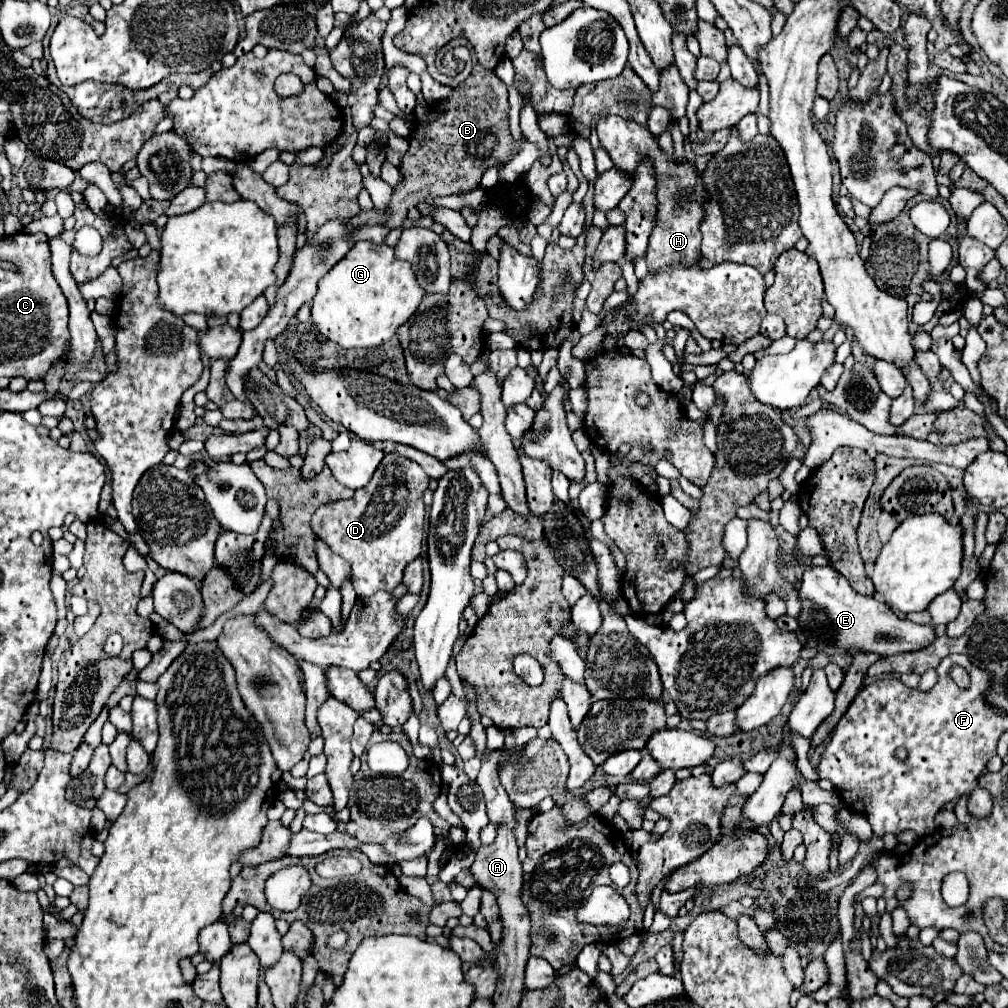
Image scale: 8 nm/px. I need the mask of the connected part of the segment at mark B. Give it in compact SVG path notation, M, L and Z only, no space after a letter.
M472 58L474 68L472 74L454 88L454 92L448 98L442 98L434 104L428 106L428 120L426 122L418 122L414 126L414 130L410 132L408 140L410 140L410 148L402 158L402 184L398 184L394 188L392 194L392 202L388 204L386 210L362 210L360 214L356 214L354 218L348 220L348 226L362 226L362 224L382 224L386 228L400 228L406 212L410 206L418 206L418 202L426 200L428 194L432 196L450 196L450 194L460 194L460 192L470 192L480 184L482 174L500 162L510 162L514 158L512 152L512 136L508 130L508 90L506 84L496 76L494 70L488 70L484 66L480 66L476 62L476 58Z

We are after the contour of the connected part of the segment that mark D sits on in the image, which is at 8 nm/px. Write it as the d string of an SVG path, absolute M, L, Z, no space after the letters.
M386 454L368 486L356 490L350 500L328 502L314 512L314 534L350 564L350 582L360 598L372 596L378 590L392 592L400 584L404 568L420 554L422 496L428 484L430 476L416 462L400 454Z

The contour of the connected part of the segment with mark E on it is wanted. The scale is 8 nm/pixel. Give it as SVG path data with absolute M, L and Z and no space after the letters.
M808 566L804 570L800 602L800 634L806 638L808 646L814 646L824 654L848 652L852 650L852 646L860 646L860 650L872 650L880 656L894 656L900 652L914 652L926 648L936 640L934 626L914 624L906 618L900 620L878 598L868 598L854 592L852 586L844 580L844 576L832 566Z

